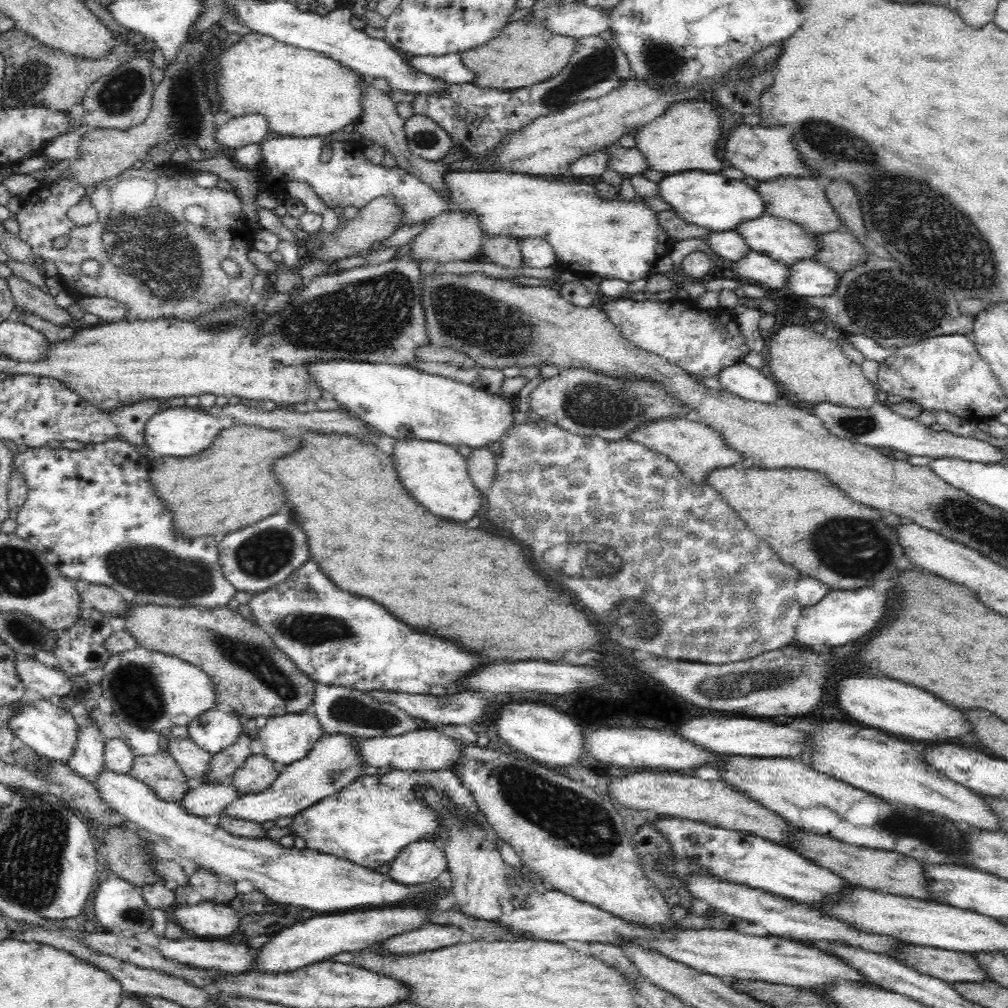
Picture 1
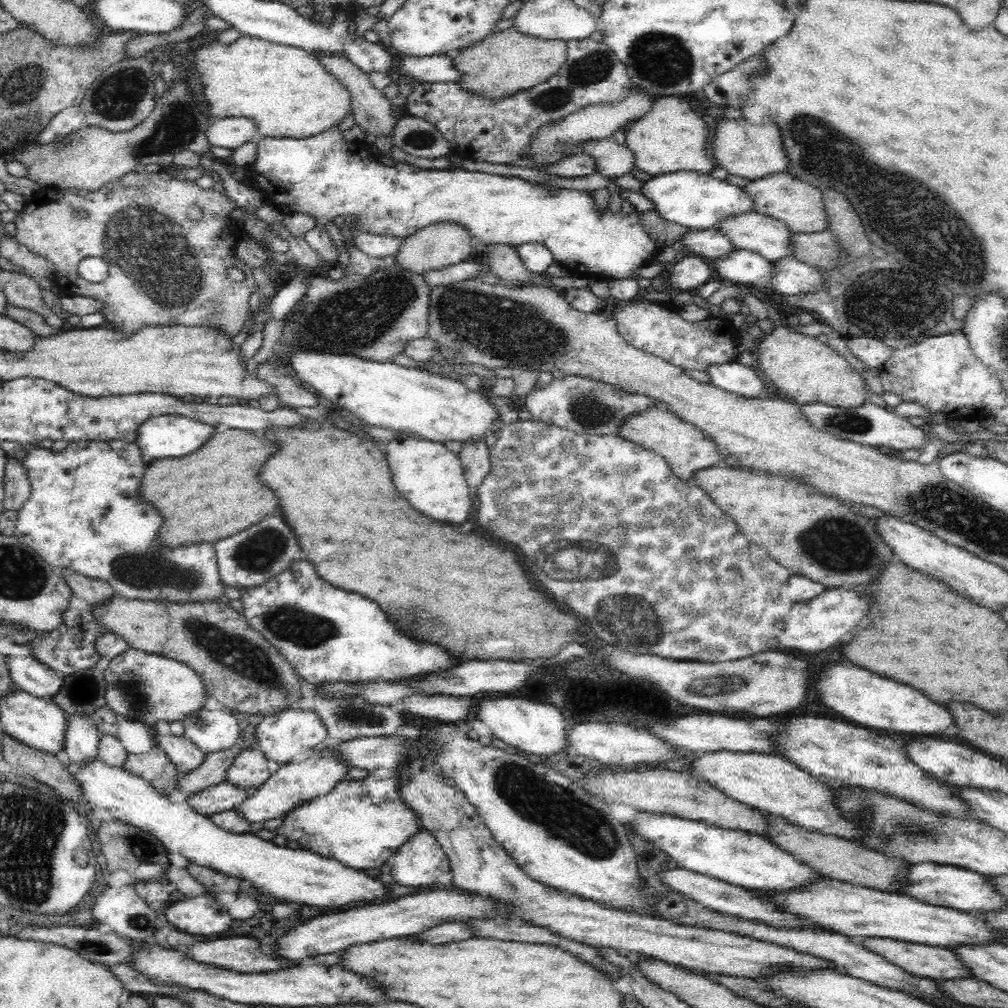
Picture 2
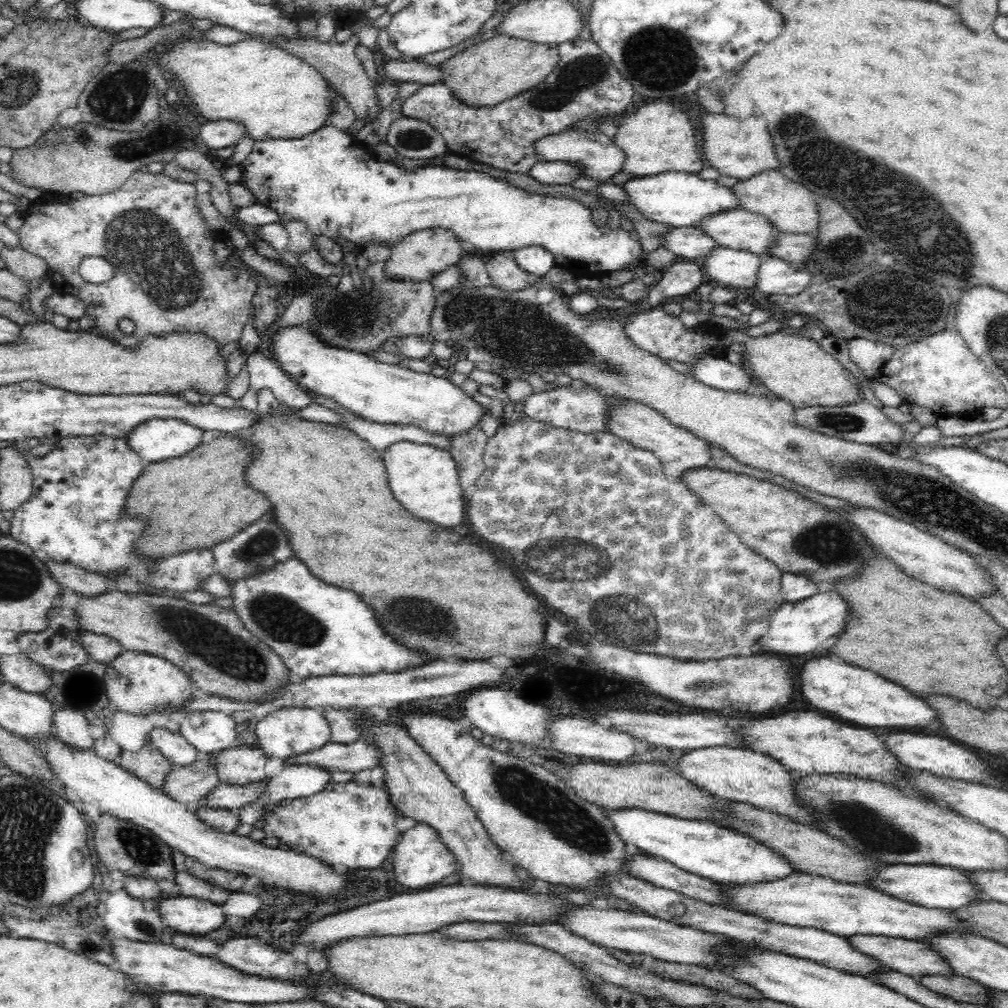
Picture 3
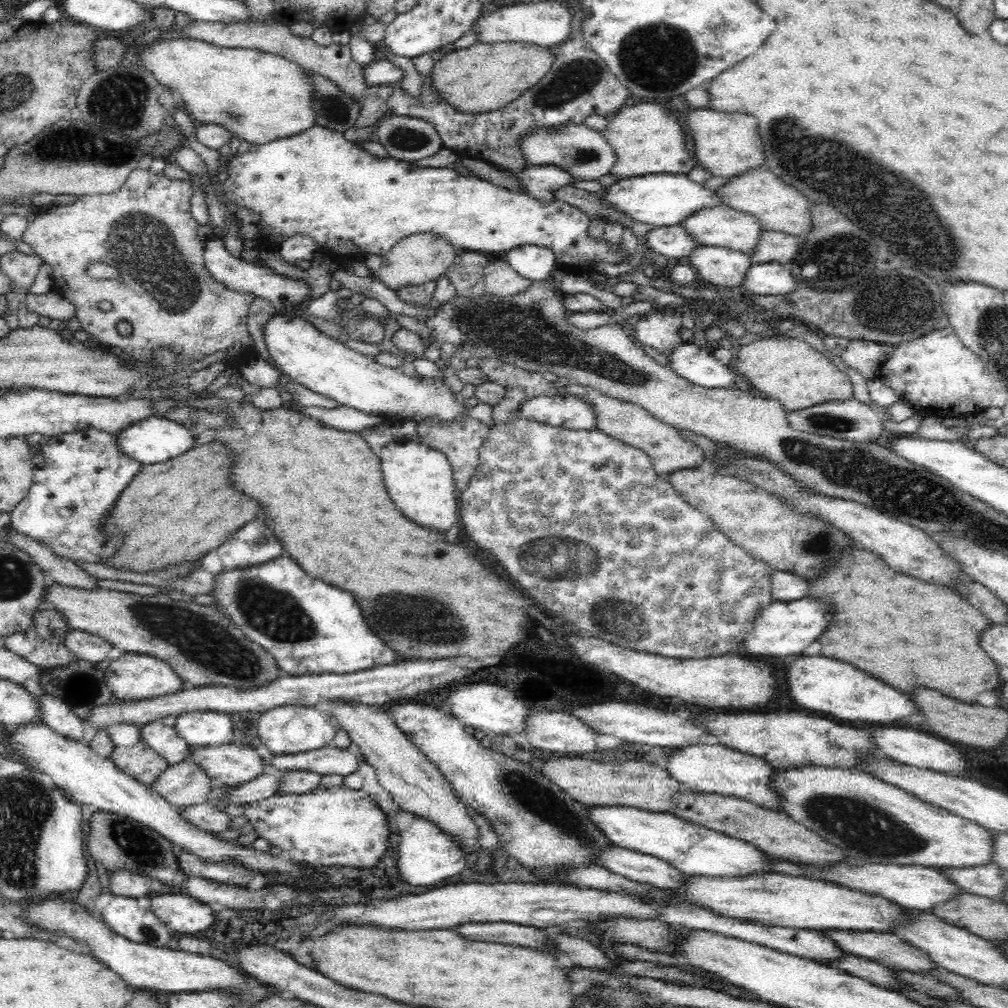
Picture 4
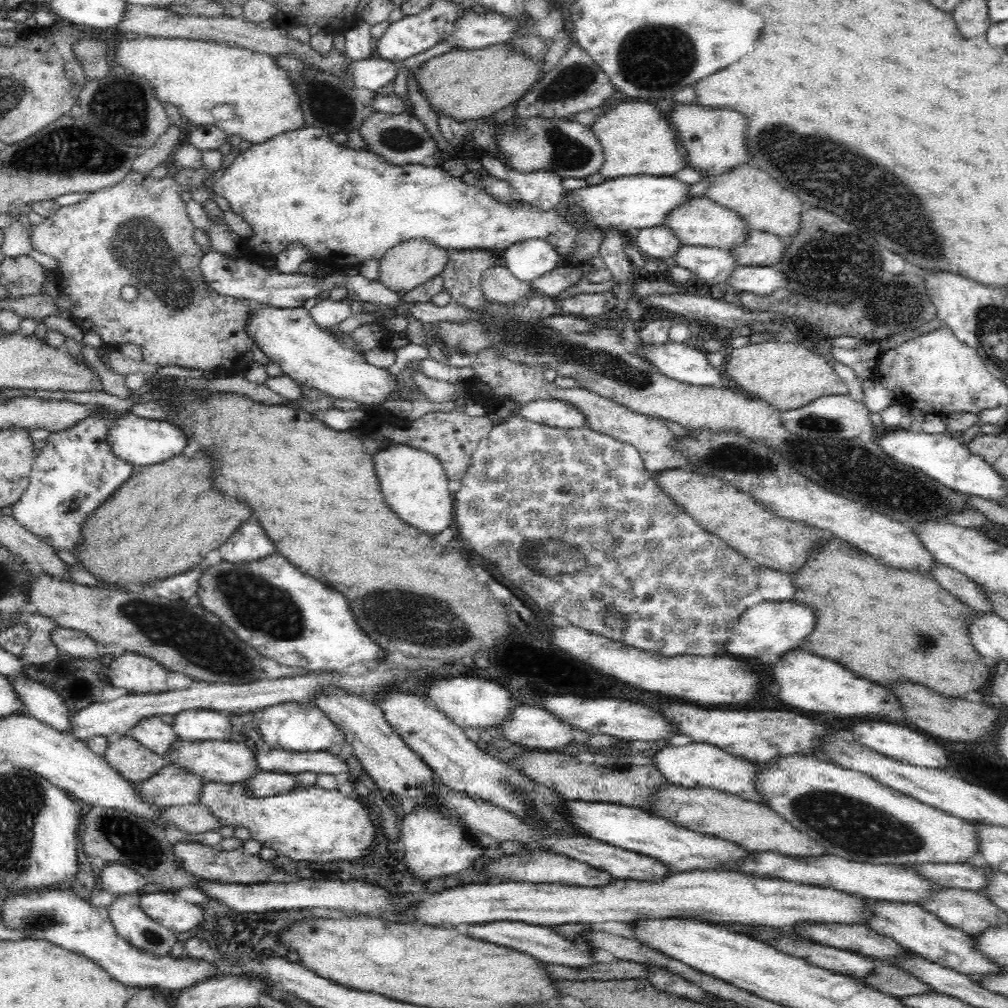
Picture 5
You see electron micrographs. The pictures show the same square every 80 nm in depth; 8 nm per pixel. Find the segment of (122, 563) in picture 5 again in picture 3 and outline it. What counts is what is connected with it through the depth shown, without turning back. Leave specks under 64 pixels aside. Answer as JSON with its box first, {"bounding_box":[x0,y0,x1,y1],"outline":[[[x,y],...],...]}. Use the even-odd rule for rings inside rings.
{"bounding_box":[122,436,270,557],"outline":[[[219,436],[178,458],[149,463],[144,467],[140,476],[132,482],[122,508],[124,515],[136,517],[150,528],[150,532],[144,532],[140,538],[142,552],[146,552],[146,556],[169,557],[185,553],[188,548],[212,549],[215,544],[244,530],[248,522],[258,520],[266,510],[270,510],[270,502],[260,492],[250,490],[244,480],[244,468],[252,462],[254,452],[256,450],[246,446],[242,440],[236,440],[234,436]]]}

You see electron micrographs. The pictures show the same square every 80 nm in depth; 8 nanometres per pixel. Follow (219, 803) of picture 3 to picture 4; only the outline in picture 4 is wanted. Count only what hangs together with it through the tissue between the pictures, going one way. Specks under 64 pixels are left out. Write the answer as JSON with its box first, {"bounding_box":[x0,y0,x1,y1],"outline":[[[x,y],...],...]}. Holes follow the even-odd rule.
{"bounding_box":[229,772,280,804],"outline":[[[262,772],[256,778],[237,785],[229,790],[229,800],[236,804],[244,804],[244,802],[254,802],[254,800],[262,800],[269,796],[278,794],[280,777],[276,775]]]}

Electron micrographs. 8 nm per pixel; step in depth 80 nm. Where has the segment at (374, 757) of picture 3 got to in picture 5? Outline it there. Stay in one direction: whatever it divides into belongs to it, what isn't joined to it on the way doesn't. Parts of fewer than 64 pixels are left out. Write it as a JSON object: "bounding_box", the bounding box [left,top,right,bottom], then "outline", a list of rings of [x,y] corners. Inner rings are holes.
{"bounding_box":[254,749,348,778],"outline":[[[271,749],[267,752],[254,752],[256,767],[264,772],[298,774],[301,772],[323,772],[345,778],[348,766],[344,759],[328,751],[290,752],[283,749]]]}

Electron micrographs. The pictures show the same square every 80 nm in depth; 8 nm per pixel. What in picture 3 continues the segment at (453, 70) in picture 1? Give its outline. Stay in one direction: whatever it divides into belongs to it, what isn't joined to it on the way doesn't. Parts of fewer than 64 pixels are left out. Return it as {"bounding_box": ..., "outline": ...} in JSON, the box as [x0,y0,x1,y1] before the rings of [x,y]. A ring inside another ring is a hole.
{"bounding_box":[377,59,444,85],"outline":[[[412,59],[407,61],[385,60],[385,64],[381,68],[383,75],[377,75],[380,79],[386,77],[402,82],[420,82],[421,85],[431,85],[440,83],[440,80],[444,78],[444,73],[440,67],[429,66],[424,62],[418,63]]]}

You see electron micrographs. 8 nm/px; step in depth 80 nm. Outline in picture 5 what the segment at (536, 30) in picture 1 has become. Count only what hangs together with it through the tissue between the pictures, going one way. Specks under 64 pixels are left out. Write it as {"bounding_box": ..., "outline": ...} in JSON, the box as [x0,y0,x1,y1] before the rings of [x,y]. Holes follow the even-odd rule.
{"bounding_box":[412,43,542,121],"outline":[[[498,43],[480,49],[450,49],[423,62],[412,76],[432,112],[465,121],[486,118],[525,96],[538,80],[540,70],[542,63],[526,59],[516,48]]]}

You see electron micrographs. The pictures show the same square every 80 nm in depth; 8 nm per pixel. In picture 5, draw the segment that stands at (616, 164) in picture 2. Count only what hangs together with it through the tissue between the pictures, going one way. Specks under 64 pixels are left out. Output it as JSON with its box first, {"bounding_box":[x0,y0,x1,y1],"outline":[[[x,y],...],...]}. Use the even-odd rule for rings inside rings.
{"bounding_box":[496,115,605,179],"outline":[[[540,115],[527,116],[524,121],[509,121],[501,131],[496,147],[505,152],[505,166],[521,174],[554,172],[561,179],[584,179],[598,173],[605,162],[601,142],[588,127],[568,120],[544,119]]]}

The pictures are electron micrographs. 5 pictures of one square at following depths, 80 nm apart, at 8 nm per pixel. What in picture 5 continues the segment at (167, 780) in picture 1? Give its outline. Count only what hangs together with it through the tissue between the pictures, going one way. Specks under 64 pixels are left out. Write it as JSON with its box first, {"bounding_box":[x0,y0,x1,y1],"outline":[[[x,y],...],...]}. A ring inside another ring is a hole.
{"bounding_box":[104,736,167,781],"outline":[[[121,736],[114,742],[108,742],[104,750],[104,759],[126,780],[142,781],[150,778],[167,764],[165,758],[144,748],[136,739]]]}

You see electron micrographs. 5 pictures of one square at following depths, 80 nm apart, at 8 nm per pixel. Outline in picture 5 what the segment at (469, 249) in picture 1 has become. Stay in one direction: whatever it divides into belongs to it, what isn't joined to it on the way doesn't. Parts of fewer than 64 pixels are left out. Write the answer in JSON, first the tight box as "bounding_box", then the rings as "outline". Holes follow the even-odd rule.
{"bounding_box":[376,240,446,296],"outline":[[[410,240],[404,244],[398,244],[390,248],[388,252],[378,261],[376,280],[386,288],[392,290],[396,295],[404,296],[407,292],[414,290],[426,280],[443,272],[446,266],[446,249],[422,240]]]}

